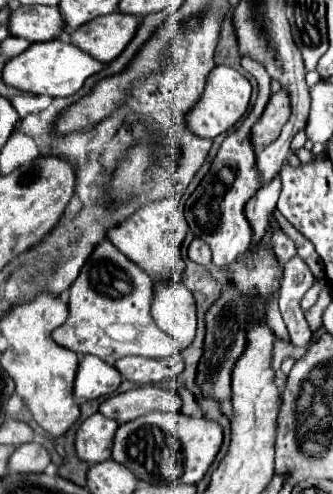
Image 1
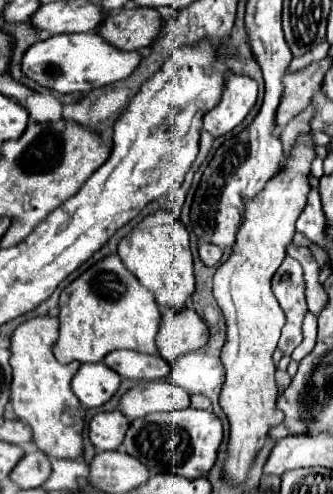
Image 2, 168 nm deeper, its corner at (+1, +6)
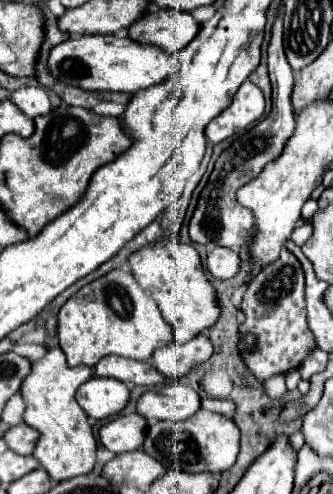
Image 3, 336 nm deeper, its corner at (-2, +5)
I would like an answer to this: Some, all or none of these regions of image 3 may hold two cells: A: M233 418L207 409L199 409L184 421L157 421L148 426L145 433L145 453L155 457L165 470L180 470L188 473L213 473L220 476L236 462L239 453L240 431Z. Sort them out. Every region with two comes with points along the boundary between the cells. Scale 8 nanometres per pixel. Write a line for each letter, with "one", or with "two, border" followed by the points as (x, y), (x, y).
A: one

